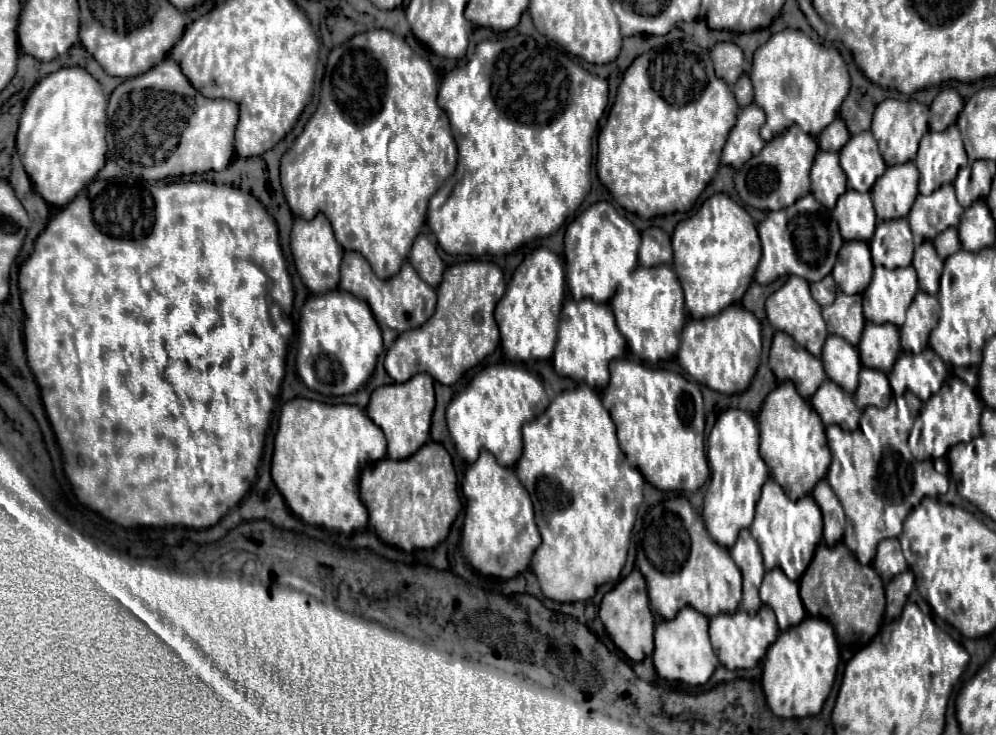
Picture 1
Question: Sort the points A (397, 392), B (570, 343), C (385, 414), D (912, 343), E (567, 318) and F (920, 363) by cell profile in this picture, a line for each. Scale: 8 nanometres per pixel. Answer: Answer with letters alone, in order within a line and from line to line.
A C
B E
D
F

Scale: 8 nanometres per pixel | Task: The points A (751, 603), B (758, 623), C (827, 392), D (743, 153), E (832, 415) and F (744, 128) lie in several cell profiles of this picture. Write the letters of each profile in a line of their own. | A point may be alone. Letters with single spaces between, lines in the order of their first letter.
A
B
C E
D F

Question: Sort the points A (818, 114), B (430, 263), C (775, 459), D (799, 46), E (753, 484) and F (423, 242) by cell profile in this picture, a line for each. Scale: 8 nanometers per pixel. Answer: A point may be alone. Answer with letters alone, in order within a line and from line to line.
A D
B F
C
E

